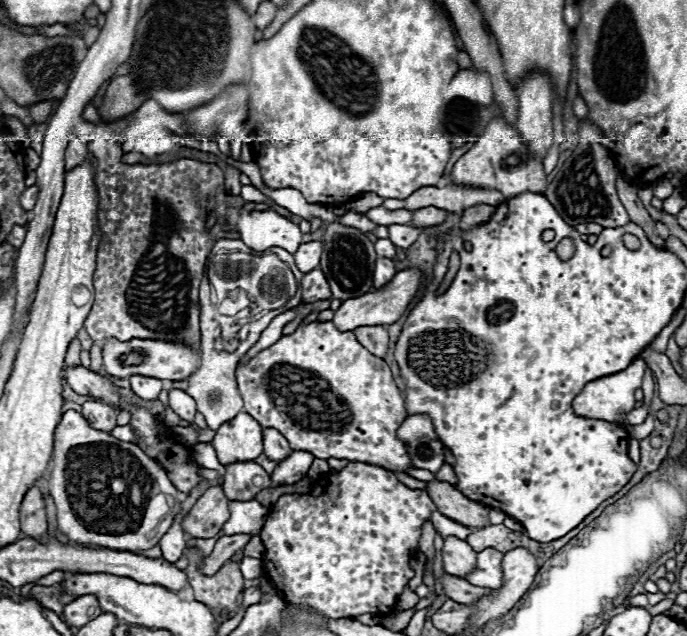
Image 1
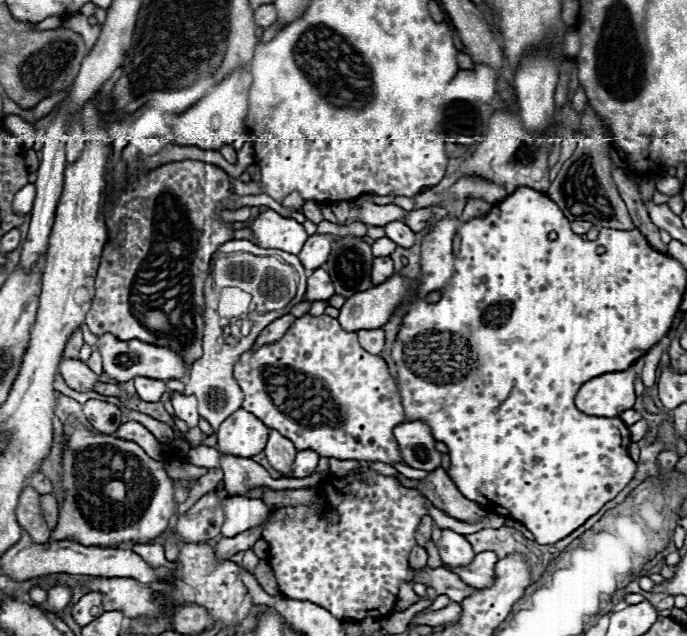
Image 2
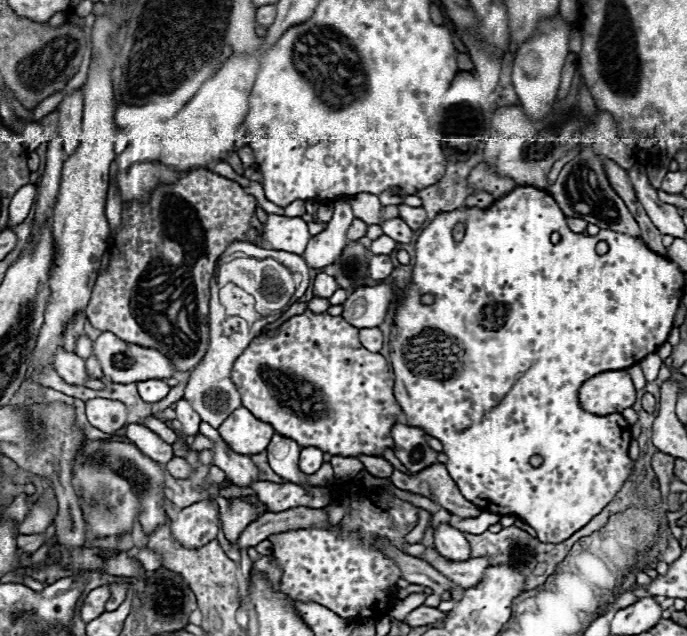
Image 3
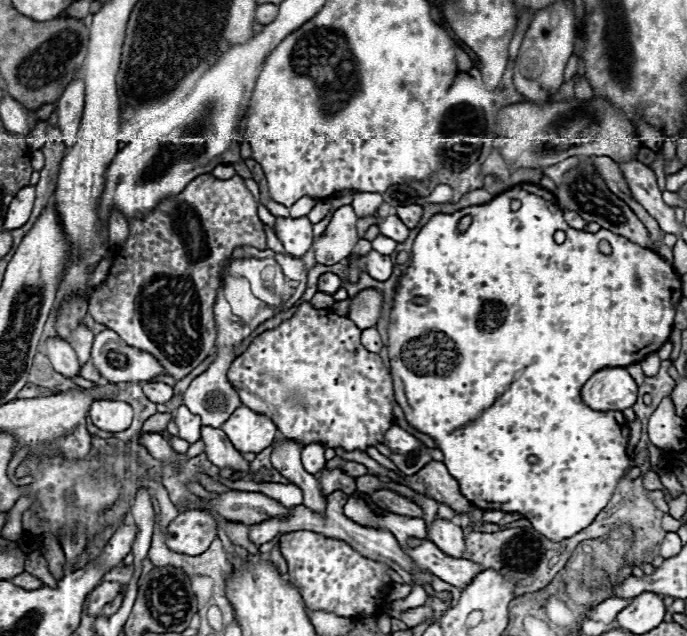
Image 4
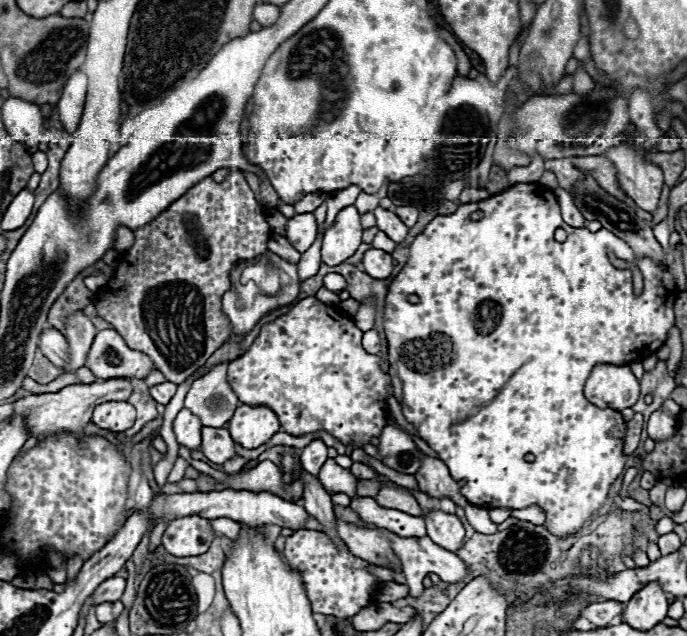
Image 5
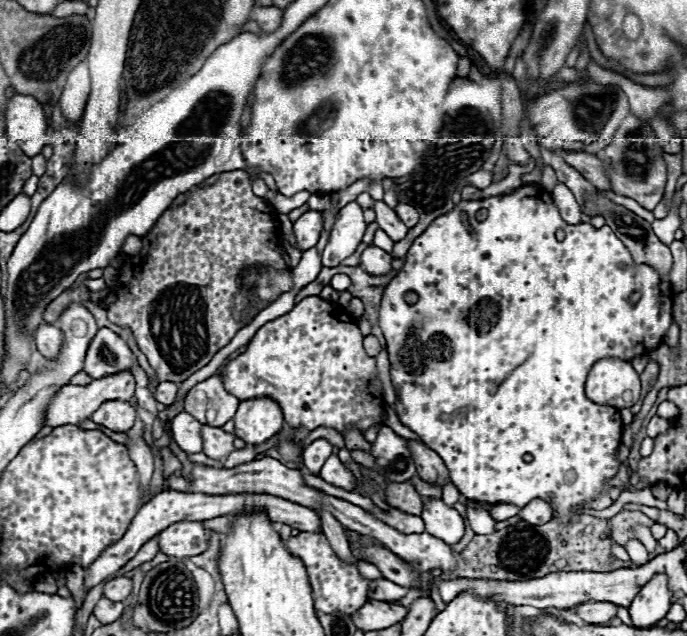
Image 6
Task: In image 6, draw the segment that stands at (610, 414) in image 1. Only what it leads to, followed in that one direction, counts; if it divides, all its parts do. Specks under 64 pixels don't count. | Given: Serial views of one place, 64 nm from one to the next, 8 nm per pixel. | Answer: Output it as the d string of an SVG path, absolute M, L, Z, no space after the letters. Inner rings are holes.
M598 360L588 374L586 396L596 404L618 410L630 408L640 398L640 376L626 360Z

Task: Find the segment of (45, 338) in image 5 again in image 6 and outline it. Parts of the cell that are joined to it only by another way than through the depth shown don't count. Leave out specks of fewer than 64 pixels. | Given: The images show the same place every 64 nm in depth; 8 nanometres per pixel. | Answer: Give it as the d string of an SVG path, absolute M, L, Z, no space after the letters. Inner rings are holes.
M40 324L40 328L34 332L34 340L42 356L54 358L62 346L62 332L52 324Z

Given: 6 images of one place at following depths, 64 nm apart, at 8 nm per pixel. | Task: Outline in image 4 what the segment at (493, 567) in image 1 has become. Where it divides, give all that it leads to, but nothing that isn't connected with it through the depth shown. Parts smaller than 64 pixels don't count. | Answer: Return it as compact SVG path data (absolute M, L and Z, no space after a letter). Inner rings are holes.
M424 540L420 546L406 546L402 550L406 556L412 556L418 570L428 570L456 588L466 588L480 572L478 564L464 558L452 558L440 552L440 548L436 548L430 540Z

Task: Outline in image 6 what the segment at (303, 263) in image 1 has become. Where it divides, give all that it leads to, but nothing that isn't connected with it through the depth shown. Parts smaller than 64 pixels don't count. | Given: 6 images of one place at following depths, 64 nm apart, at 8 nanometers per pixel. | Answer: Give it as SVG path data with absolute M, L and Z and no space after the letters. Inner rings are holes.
M356 200L340 208L336 222L334 222L334 230L326 244L326 250L322 252L322 266L334 268L344 258L348 258L362 242L366 226L368 224L364 222L362 206Z

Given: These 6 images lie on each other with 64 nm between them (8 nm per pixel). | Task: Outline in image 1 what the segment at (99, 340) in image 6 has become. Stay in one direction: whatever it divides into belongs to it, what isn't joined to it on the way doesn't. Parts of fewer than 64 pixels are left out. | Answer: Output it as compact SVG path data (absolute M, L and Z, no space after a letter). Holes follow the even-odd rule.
M104 340L102 344L102 356L104 356L104 370L108 376L114 378L128 378L128 376L150 376L158 380L186 380L196 368L198 368L198 354L194 354L184 344L164 342L164 340Z

